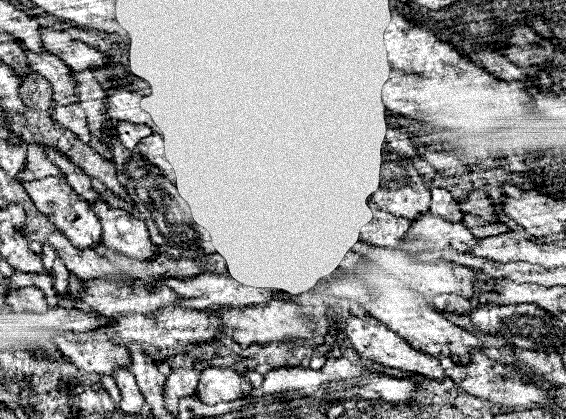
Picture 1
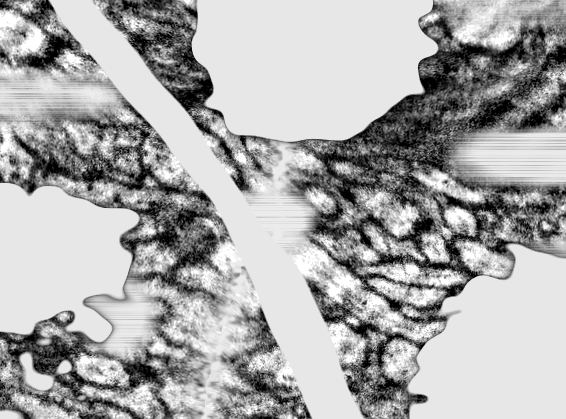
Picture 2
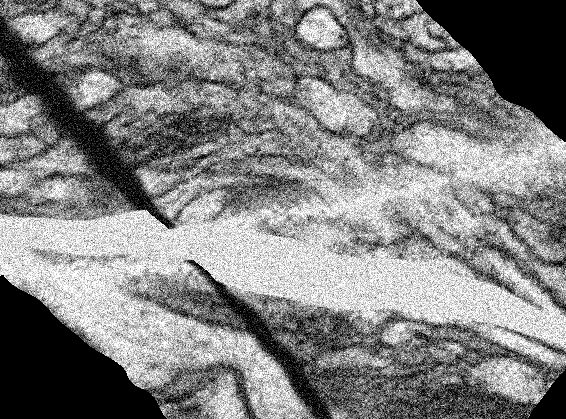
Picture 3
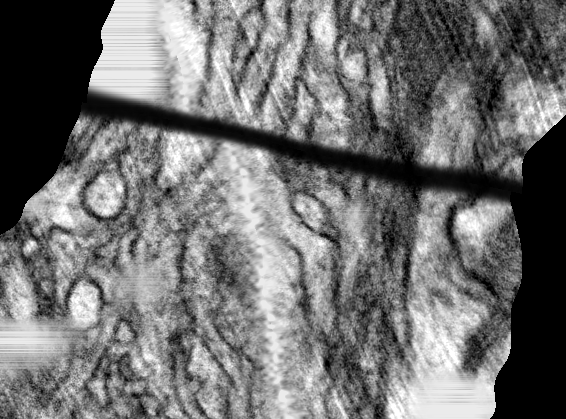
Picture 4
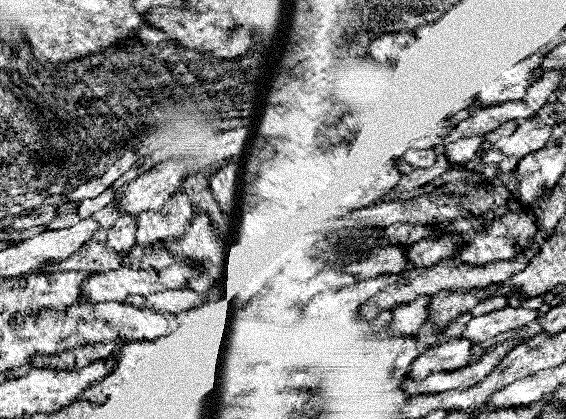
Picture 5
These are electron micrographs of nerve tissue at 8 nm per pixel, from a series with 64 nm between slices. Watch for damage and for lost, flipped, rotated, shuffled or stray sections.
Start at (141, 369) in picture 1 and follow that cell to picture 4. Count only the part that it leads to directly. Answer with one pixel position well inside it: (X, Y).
(113, 286)

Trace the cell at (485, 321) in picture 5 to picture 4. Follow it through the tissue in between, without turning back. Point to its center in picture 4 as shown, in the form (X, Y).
(114, 383)

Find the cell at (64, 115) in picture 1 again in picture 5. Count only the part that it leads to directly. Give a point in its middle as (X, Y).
(462, 151)

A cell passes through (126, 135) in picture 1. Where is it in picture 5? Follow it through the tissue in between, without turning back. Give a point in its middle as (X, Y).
(424, 158)

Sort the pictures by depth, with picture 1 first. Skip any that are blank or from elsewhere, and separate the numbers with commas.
1, 3, 4, 2, 5

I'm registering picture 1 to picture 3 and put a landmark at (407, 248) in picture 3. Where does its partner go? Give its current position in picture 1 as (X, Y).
(423, 232)

